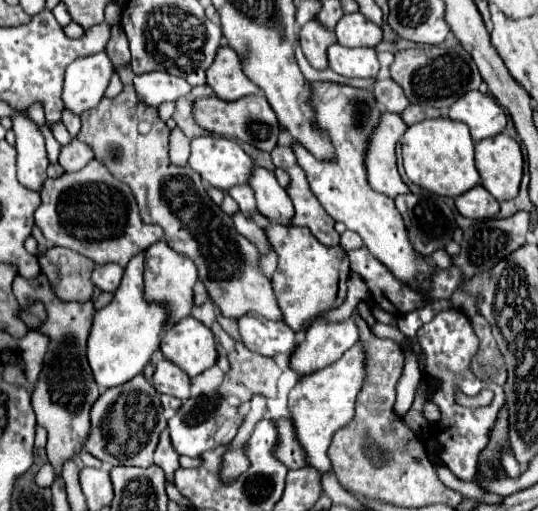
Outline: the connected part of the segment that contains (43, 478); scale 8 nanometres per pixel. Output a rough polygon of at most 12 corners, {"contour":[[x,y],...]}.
{"contour":[[44,464],[36,474],[36,484],[46,488],[56,480],[54,468]]}

